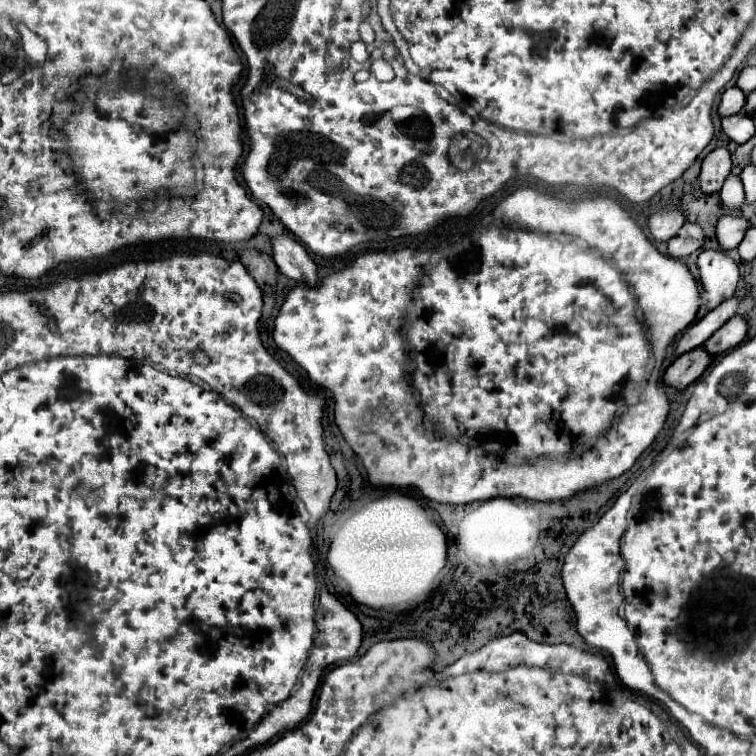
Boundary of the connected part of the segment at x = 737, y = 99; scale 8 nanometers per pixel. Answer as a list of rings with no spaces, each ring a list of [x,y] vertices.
[[[731,87],[727,89],[723,95],[721,95],[721,103],[719,103],[719,115],[725,117],[725,115],[733,115],[733,113],[739,113],[743,107],[745,107],[745,93],[739,89],[739,87]]]

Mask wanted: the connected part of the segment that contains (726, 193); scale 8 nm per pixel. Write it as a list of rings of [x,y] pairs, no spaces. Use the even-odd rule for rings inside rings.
[[[729,175],[723,183],[723,189],[719,191],[721,195],[721,203],[725,207],[739,207],[743,201],[745,201],[745,195],[743,195],[743,183],[739,177],[735,175]]]

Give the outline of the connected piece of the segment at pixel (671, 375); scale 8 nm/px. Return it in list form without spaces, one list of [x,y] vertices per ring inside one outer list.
[[[695,347],[689,353],[679,355],[669,369],[665,371],[665,383],[673,385],[677,389],[685,389],[689,383],[693,383],[713,361],[713,355],[707,353],[703,347]]]

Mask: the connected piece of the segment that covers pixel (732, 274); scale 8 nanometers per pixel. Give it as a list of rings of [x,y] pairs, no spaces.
[[[703,249],[699,253],[697,265],[709,309],[715,309],[725,299],[733,297],[739,283],[739,269],[737,263],[725,251]]]

